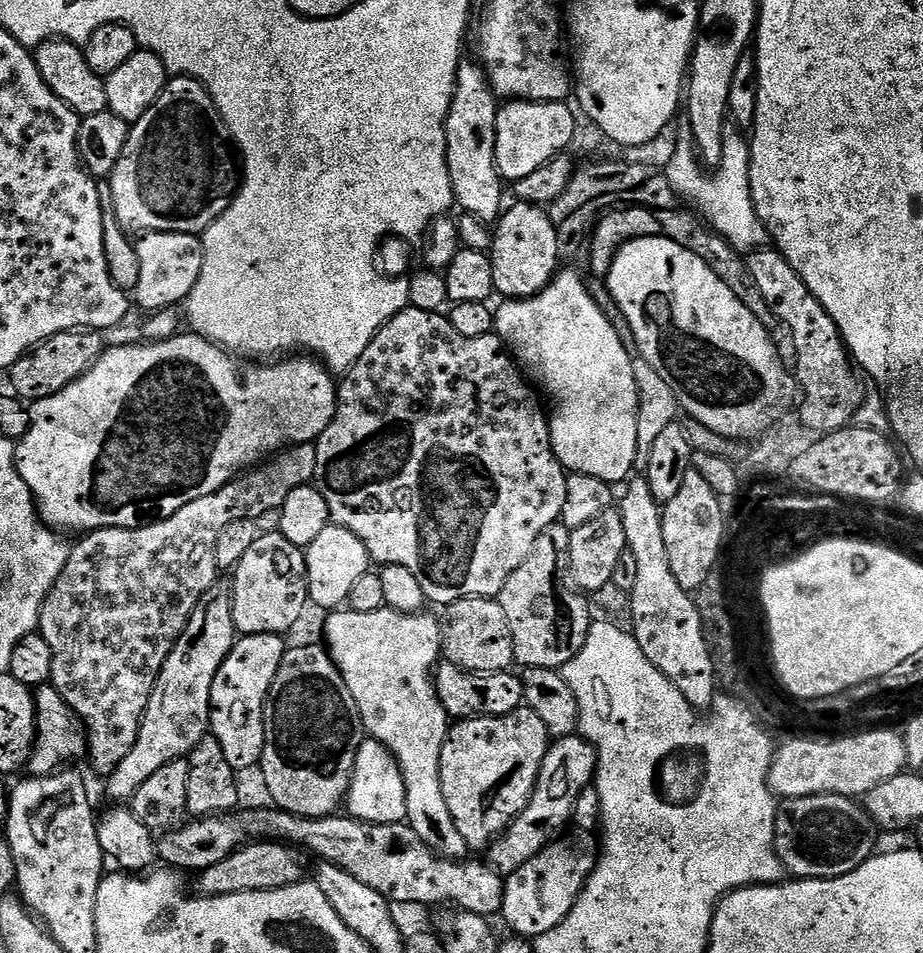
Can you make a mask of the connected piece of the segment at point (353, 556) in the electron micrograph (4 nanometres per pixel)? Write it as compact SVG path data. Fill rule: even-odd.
M331 522L322 534L318 534L318 538L314 538L314 542L310 542L304 561L308 571L308 599L313 605L327 610L347 605L351 588L357 584L358 578L362 578L362 574L370 570L370 557L362 538Z

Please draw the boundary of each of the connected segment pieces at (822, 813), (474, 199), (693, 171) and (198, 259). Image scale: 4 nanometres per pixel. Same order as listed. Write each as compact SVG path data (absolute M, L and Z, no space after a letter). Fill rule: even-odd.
M803 796L784 800L776 809L776 855L793 877L802 880L833 880L842 874L858 870L858 866L862 866L877 851L876 835L878 829L868 815L867 807L851 796Z
M461 59L456 70L456 89L448 117L446 130L446 158L450 170L452 194L457 205L478 219L492 222L501 215L504 188L500 171L496 169L494 142L496 141L496 114L498 97L488 84L488 75L475 59Z
M740 136L723 137L721 158L714 165L716 173L707 176L703 172L701 161L694 155L691 147L680 148L676 157L666 167L670 186L681 201L695 212L711 231L718 233L721 241L729 249L740 254L747 254L765 247L769 243L768 232L754 210L750 194L750 144ZM693 156L693 157L692 157ZM701 168L701 169L700 169Z
M146 232L135 241L138 254L138 286L134 300L145 308L145 313L183 305L198 274L202 274L204 246L199 235L191 232Z

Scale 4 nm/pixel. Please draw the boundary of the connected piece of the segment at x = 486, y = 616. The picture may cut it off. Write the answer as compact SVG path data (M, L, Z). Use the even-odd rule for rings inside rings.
M471 596L455 600L443 609L440 620L440 642L445 661L467 672L507 672L516 664L514 634L506 622L506 610L499 599L490 596Z

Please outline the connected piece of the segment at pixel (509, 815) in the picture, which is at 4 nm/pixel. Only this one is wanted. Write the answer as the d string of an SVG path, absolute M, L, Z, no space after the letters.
M522 706L516 712L512 712L509 716L478 716L470 720L461 720L453 723L448 730L448 737L442 746L442 766L440 773L442 774L442 794L446 794L446 806L450 806L450 814L454 818L454 826L458 826L458 834L462 834L462 838L466 838L469 849L480 850L487 849L492 841L497 840L500 835L518 818L528 803L532 801L532 795L535 792L535 786L538 782L538 776L542 770L542 764L548 753L548 745L550 737L546 730L546 725L542 723L542 718L538 718L538 714L534 714L527 706Z

